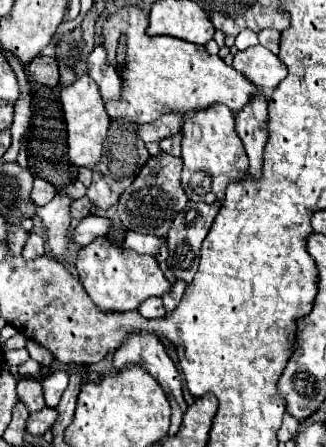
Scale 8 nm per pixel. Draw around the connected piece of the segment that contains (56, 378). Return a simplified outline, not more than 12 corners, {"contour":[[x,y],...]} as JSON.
{"contour":[[53,371],[43,377],[45,405],[57,407],[69,375]]}

